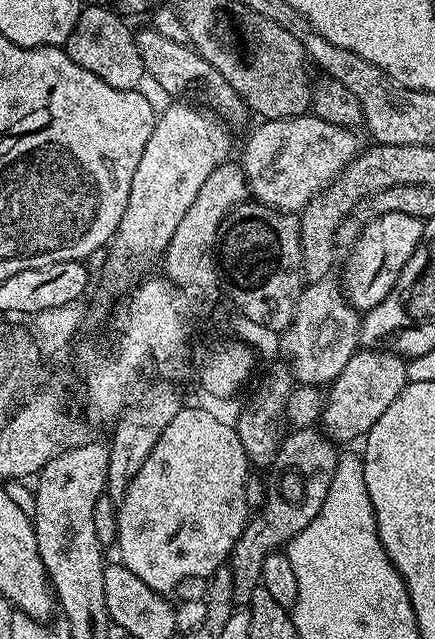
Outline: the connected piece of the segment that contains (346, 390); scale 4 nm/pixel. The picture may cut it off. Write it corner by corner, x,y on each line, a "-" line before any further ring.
372,348
356,350
349,364
345,365
326,392
326,405
321,418
324,434
337,443
360,440
396,400
408,381
407,363
402,356

